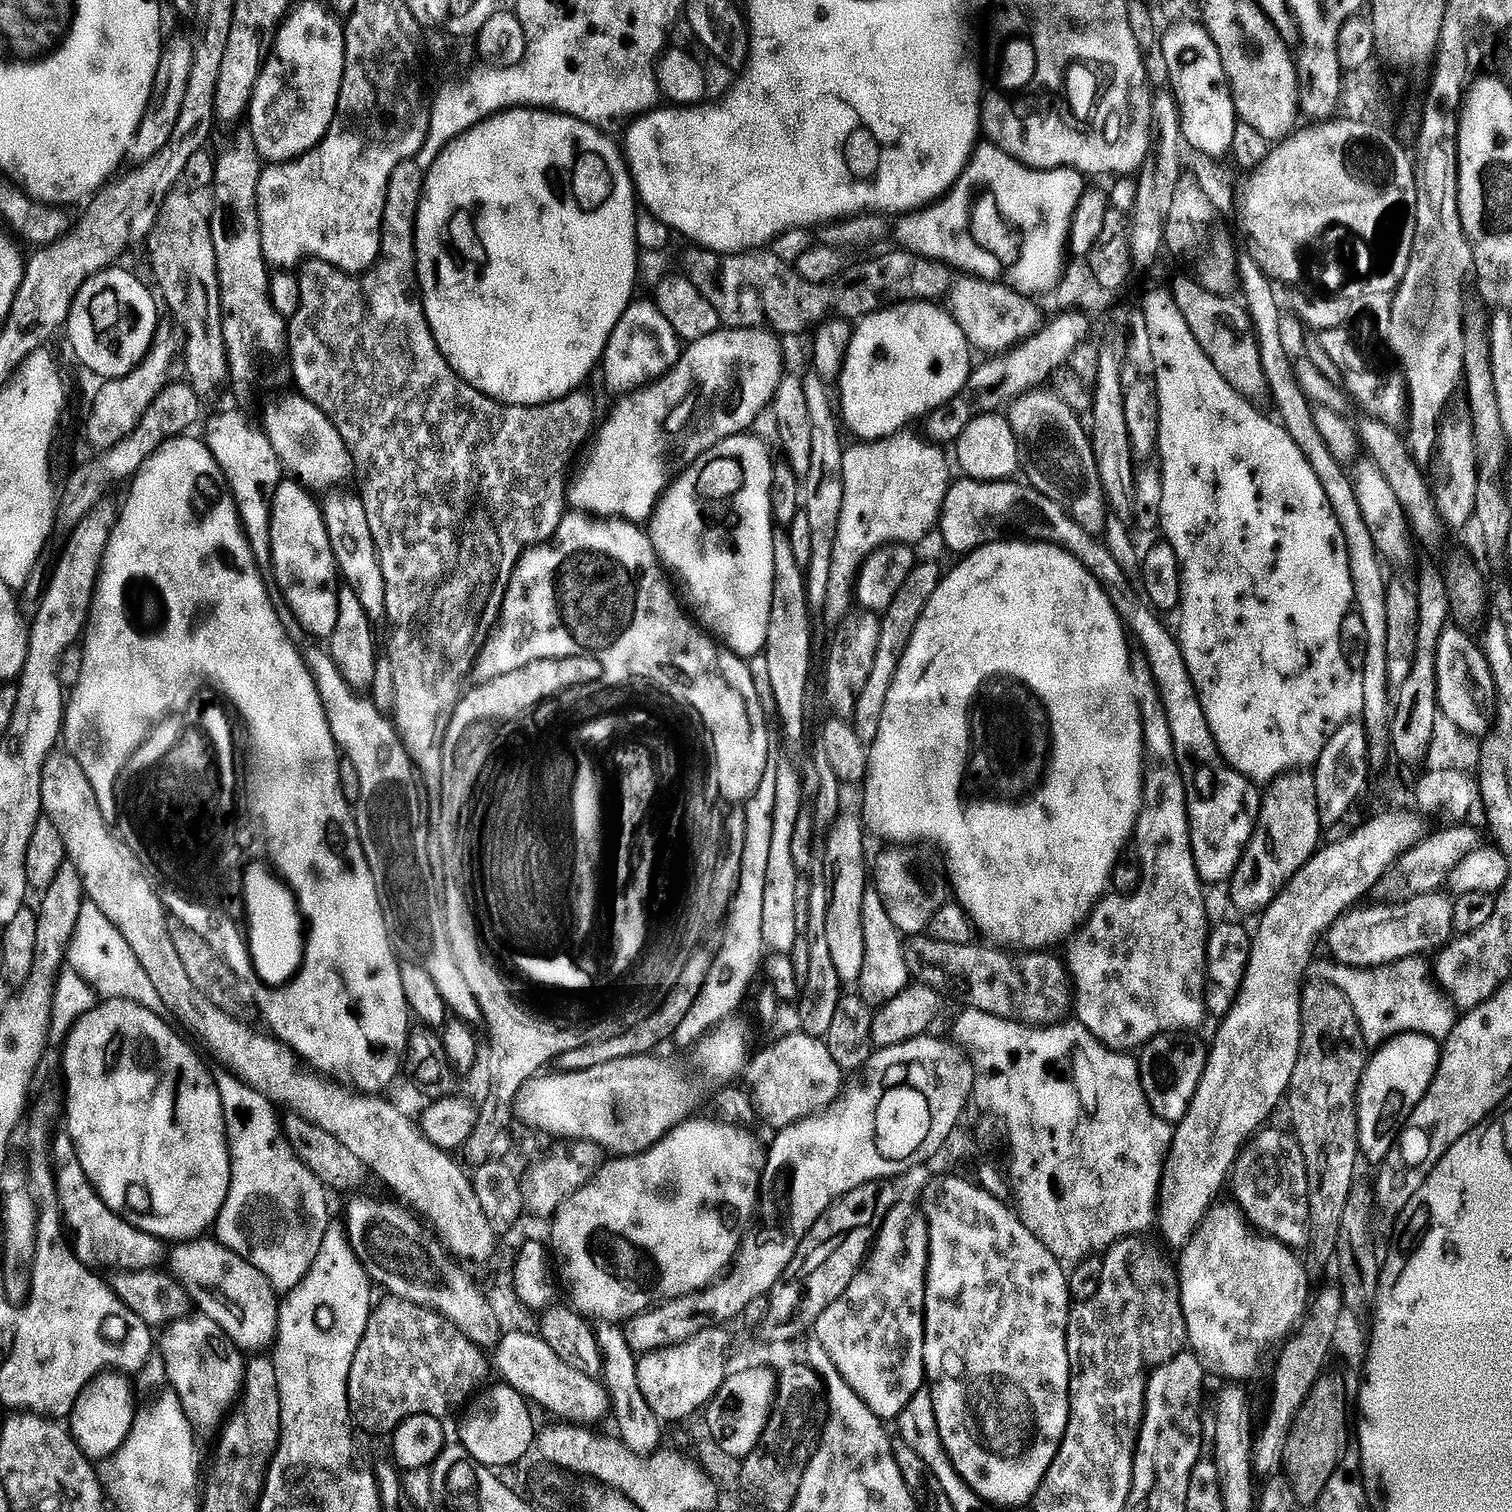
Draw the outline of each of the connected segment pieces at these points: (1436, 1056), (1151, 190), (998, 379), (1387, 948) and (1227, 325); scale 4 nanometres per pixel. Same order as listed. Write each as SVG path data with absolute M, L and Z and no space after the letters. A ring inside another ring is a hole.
M1411 1032L1389 1040L1377 1051L1380 1052L1377 1056L1375 1053L1369 1059L1358 1099L1360 1151L1369 1165L1380 1160L1380 1156L1388 1152L1388 1144L1392 1144L1392 1136L1384 1136L1384 1132L1396 1132L1396 1128L1404 1124L1404 1116L1408 1116L1408 1104L1416 1104L1416 1100L1428 1095L1428 1088L1436 1077L1436 1068L1440 1064L1441 1051L1441 1045L1437 1041ZM1396 1096L1404 1100L1404 1112L1400 1112L1400 1108L1392 1108L1392 1112L1388 1112L1388 1100L1396 1104Z
M1166 85L1154 92L1152 103L1154 105L1155 125L1159 128L1157 144L1154 150L1156 156L1156 166L1152 174L1139 177L1140 184L1138 193L1135 193L1134 200L1140 203L1140 214L1132 220L1138 232L1134 234L1134 248L1132 249L1135 269L1141 272L1150 271L1158 262L1158 258L1163 255L1165 244L1165 228L1167 220L1172 212L1176 188L1180 180L1186 173L1194 174L1200 179L1202 186L1213 188L1216 185L1216 192L1211 195L1212 204L1219 215L1230 215L1235 206L1238 206L1238 194L1234 192L1234 182L1227 170L1221 166L1219 161L1210 156L1206 156L1201 150L1193 148L1182 133L1182 120L1179 103L1175 91ZM1144 176L1144 177L1143 177ZM1236 198L1236 200L1235 200Z
M1071 312L1057 315L1041 329L1037 336L1032 336L1020 345L1016 345L1007 354L998 354L991 357L990 362L980 363L973 369L969 380L971 392L980 395L978 404L981 413L998 412L1009 407L1013 399L1047 385L1046 376L1050 370L1054 370L1058 364L1062 364L1070 350L1086 336L1088 324L1084 320L1084 313Z
M1356 906L1345 912L1343 917L1336 921L1326 933L1326 942L1332 947L1331 959L1338 964L1345 964L1354 968L1381 968L1393 964L1396 960L1404 960L1412 956L1412 940L1420 936L1420 932L1412 932L1408 924L1416 920L1412 912L1390 908L1364 908Z
M1188 276L1182 277L1170 289L1202 350L1221 371L1229 385L1249 398L1257 398L1262 394L1264 396L1268 392L1268 382L1263 372L1259 338L1247 307L1243 303L1235 304L1237 301L1233 297L1214 294L1199 279L1193 277L1192 280Z

